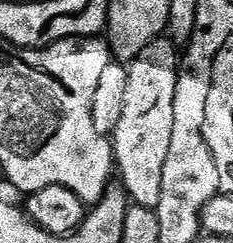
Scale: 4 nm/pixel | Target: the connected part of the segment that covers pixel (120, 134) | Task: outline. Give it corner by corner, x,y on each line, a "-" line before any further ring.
160,36
137,55
127,71
129,85
125,88
125,109
121,112
121,120
117,120
117,128
113,131
113,153
118,173
119,170
123,173
123,188
129,193
130,201
140,206
153,208
159,203
161,196
161,178
165,173
165,160
169,157
169,144
173,141
173,100
177,96
180,57
176,43

